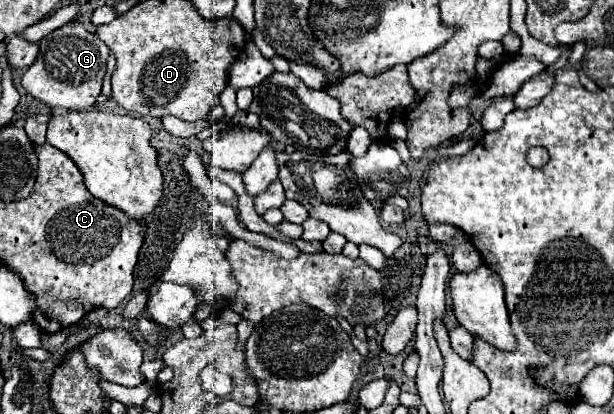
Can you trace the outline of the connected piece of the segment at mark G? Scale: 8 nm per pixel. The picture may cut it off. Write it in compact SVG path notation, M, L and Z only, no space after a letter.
M69 22L41 40L39 56L35 64L25 70L21 84L31 96L39 98L49 108L89 110L101 94L103 78L107 74L107 58L109 48L93 32L79 22Z

